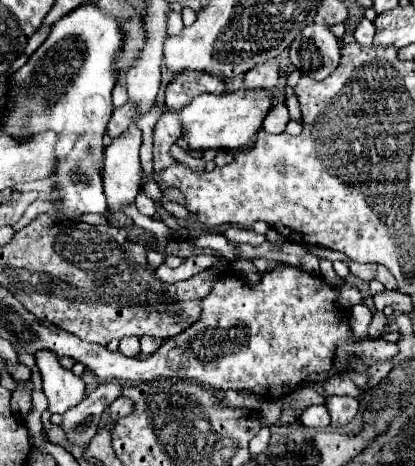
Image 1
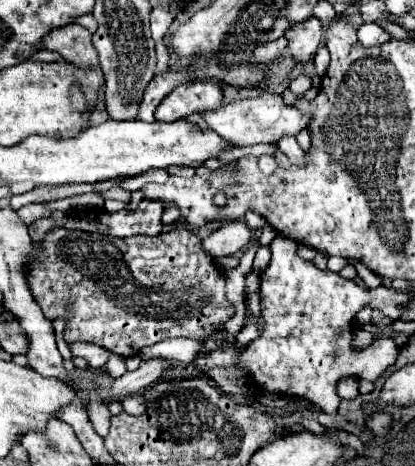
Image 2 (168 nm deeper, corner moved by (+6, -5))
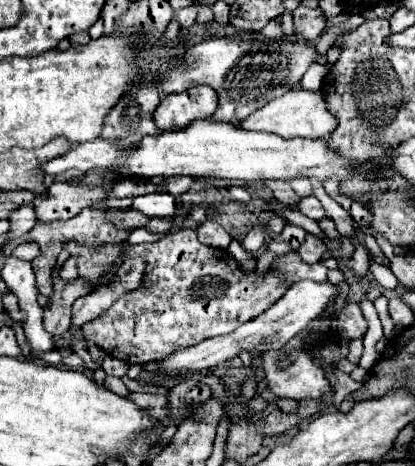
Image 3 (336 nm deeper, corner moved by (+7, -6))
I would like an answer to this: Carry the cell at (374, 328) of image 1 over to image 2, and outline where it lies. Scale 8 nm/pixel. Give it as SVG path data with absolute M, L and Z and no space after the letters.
M356 329L354 331L354 335L352 335L352 347L354 349L366 349L368 345L372 343L372 333L368 333L368 331L362 331L362 329Z

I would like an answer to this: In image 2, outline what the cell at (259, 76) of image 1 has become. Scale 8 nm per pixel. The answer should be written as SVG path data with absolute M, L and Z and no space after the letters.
M286 37L276 39L274 43L266 43L262 47L256 49L256 63L276 63L276 59L280 57L280 53L286 49Z

